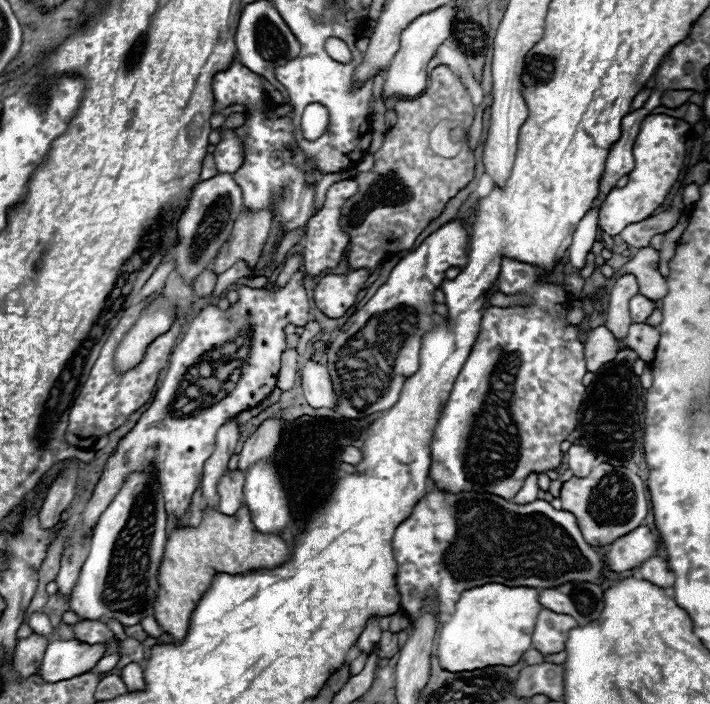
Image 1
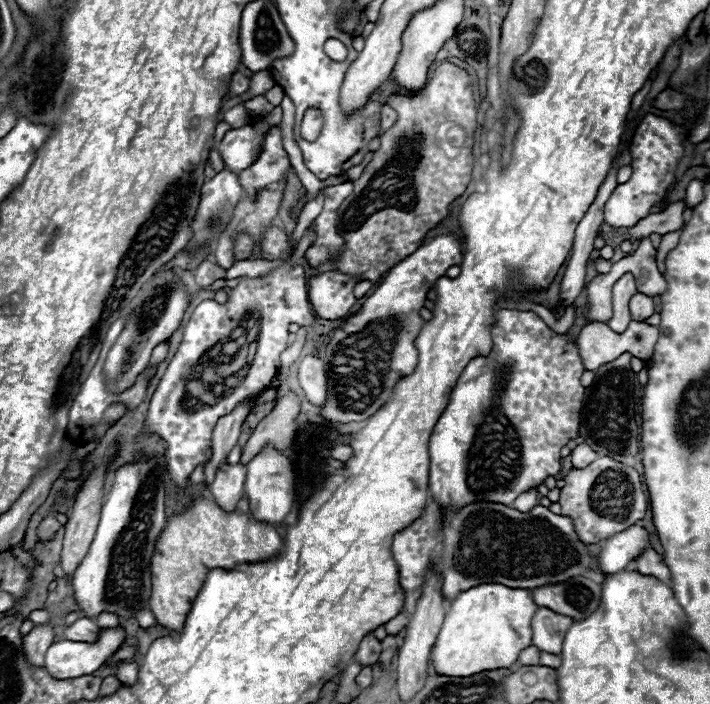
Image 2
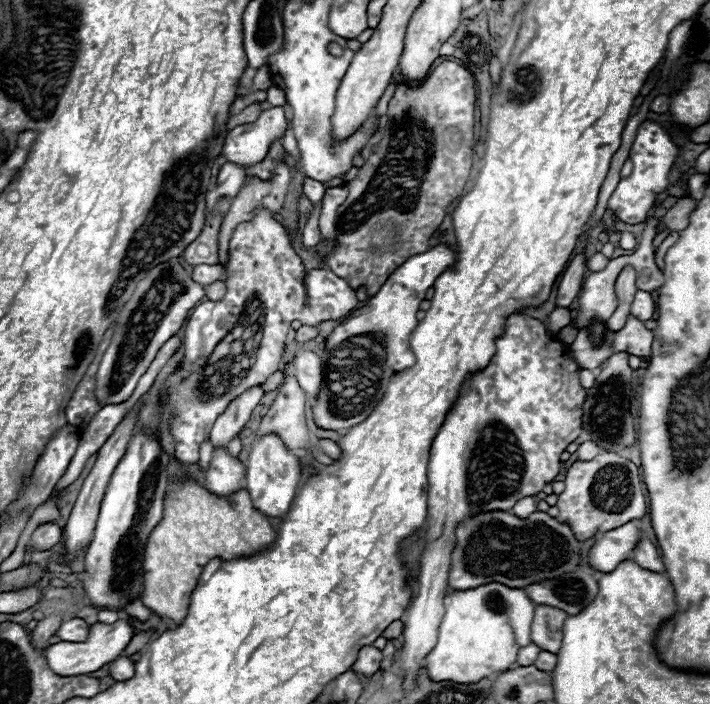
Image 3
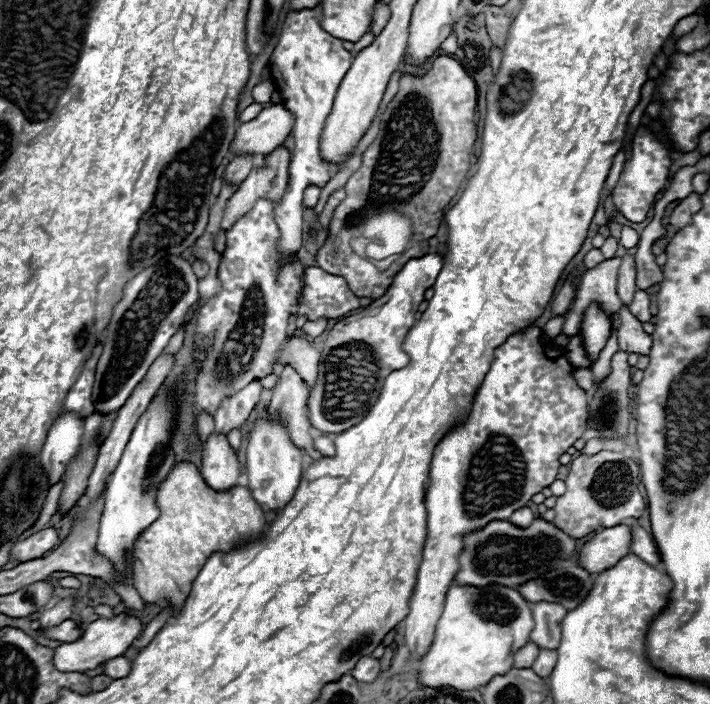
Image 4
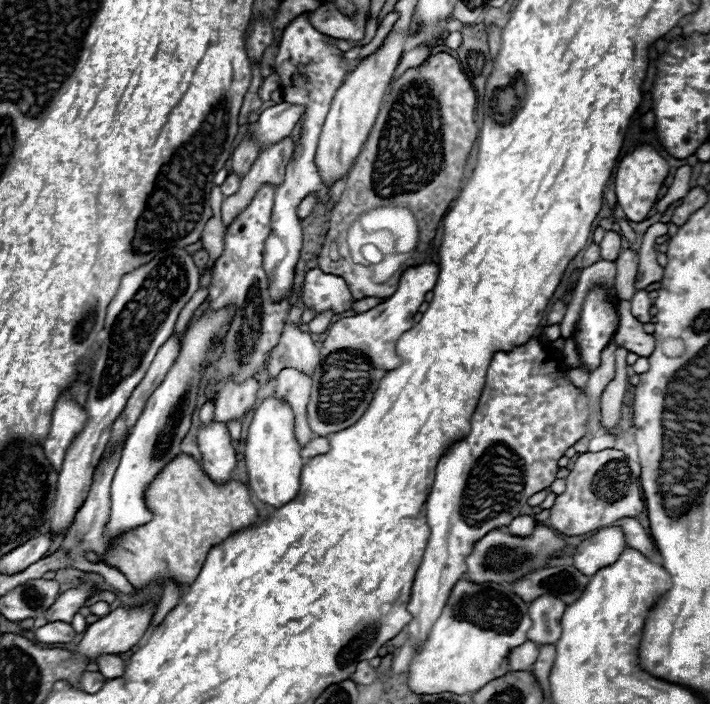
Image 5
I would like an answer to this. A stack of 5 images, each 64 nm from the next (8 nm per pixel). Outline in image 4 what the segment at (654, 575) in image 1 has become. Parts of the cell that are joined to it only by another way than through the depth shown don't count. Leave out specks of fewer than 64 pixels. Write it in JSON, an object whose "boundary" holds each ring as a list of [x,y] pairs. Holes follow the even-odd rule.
{"boundary":[[[632,524],[630,530],[632,530],[630,550],[636,552],[644,562],[648,562],[652,566],[660,566],[660,554],[658,554],[658,548],[656,548],[652,536],[644,528],[640,528],[636,524]]]}

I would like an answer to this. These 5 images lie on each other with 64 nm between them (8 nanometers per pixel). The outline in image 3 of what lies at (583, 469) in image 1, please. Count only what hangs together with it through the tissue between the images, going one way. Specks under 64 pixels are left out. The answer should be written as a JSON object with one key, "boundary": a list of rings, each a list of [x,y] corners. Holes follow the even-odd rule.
{"boundary":[[[588,440],[588,442],[584,442],[582,446],[578,446],[576,458],[578,458],[578,460],[592,460],[592,456],[596,456],[596,454],[600,454],[600,452],[602,452],[602,448],[600,448],[596,442]]]}

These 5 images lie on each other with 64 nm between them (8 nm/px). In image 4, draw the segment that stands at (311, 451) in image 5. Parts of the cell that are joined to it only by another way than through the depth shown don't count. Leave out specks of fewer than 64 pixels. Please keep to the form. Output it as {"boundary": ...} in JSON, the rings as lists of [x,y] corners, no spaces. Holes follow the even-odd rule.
{"boundary":[[[328,436],[316,438],[316,440],[314,440],[314,448],[316,448],[320,454],[324,454],[324,456],[332,456],[332,452],[334,452],[334,444],[332,444],[332,440],[330,440]]]}

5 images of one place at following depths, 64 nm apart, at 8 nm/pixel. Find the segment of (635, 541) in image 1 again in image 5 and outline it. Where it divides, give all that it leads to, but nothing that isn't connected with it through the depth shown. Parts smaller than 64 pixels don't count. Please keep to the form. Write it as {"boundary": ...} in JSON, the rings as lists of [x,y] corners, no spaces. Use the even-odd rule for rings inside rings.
{"boundary":[[[608,526],[608,528],[600,528],[594,536],[582,540],[574,548],[572,560],[574,566],[580,568],[580,572],[592,576],[600,568],[604,568],[604,564],[612,564],[612,560],[616,560],[616,556],[620,556],[624,548],[626,548],[626,540],[622,530],[616,526]]]}

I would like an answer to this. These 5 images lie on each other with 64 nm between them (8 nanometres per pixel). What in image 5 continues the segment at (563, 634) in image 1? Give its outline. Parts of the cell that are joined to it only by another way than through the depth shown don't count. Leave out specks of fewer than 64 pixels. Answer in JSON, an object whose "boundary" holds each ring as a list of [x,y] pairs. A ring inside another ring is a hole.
{"boundary":[[[542,594],[530,604],[530,620],[532,628],[528,630],[528,638],[536,644],[556,644],[560,638],[560,616],[564,614],[566,604],[552,596],[552,594]]]}

